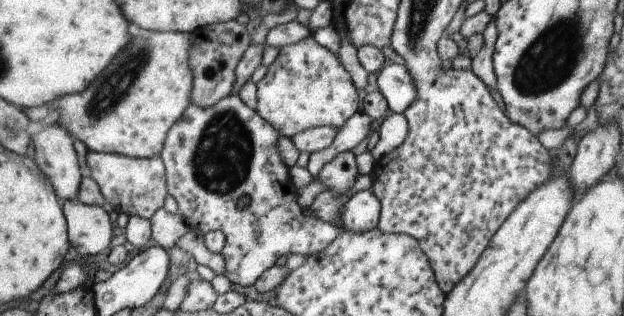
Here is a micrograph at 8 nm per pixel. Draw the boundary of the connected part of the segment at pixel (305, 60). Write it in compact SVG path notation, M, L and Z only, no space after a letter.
M312 36L282 48L267 76L258 82L256 110L282 136L289 138L303 131L331 125L343 128L361 106L353 78L342 59L323 48Z

